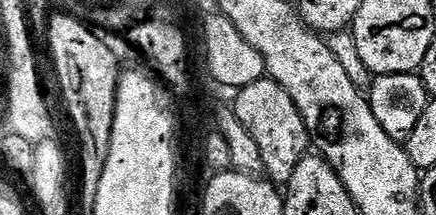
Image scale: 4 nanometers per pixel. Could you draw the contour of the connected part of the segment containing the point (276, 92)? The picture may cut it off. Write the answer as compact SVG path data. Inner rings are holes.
M263 79L245 85L237 90L237 94L242 96L242 100L233 100L232 112L241 113L244 125L249 125L248 131L256 139L262 156L261 168L270 172L268 177L271 182L289 182L300 160L298 136L303 136L304 126L302 116L298 114L298 108L292 103L288 91L284 91L284 87L280 87L275 81Z

